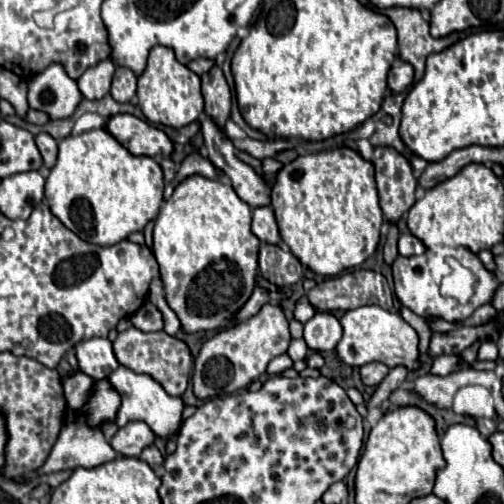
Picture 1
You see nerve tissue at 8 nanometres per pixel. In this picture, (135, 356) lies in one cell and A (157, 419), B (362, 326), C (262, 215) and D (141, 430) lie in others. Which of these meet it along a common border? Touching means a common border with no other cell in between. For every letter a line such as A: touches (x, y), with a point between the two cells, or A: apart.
A: touches (152, 378)
B: apart
C: apart
D: apart

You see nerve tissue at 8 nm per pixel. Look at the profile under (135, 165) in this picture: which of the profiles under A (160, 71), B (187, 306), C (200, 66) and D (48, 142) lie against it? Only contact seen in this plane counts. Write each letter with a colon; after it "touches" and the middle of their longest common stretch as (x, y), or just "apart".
A: apart
B: touches (159, 210)
C: apart
D: touches (57, 156)

